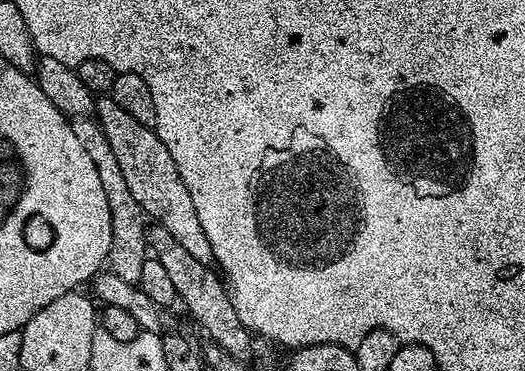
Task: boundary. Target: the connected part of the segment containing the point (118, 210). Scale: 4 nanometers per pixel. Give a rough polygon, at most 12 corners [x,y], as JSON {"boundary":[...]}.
{"boundary":[[71,119],[109,201],[106,266],[138,284],[149,257],[137,205],[98,119]]}

